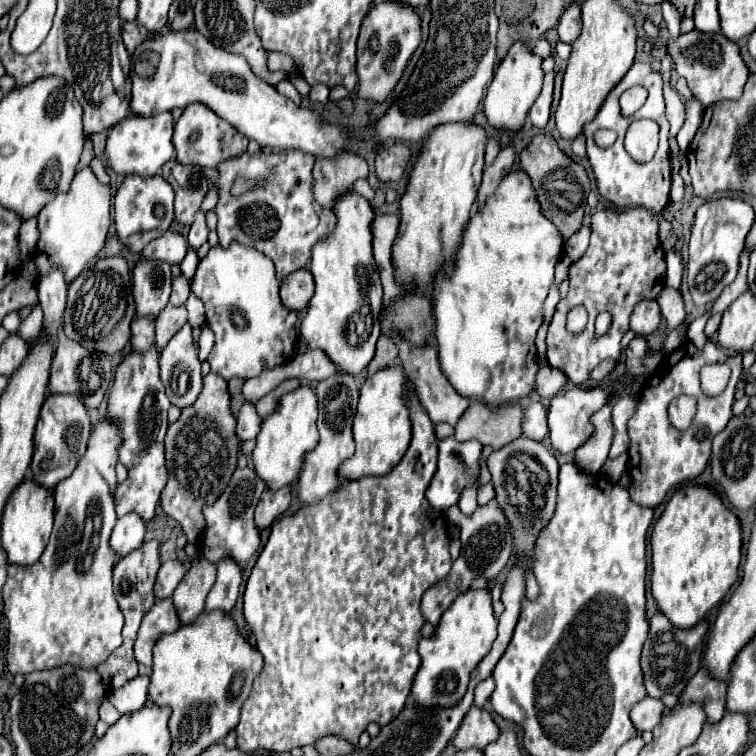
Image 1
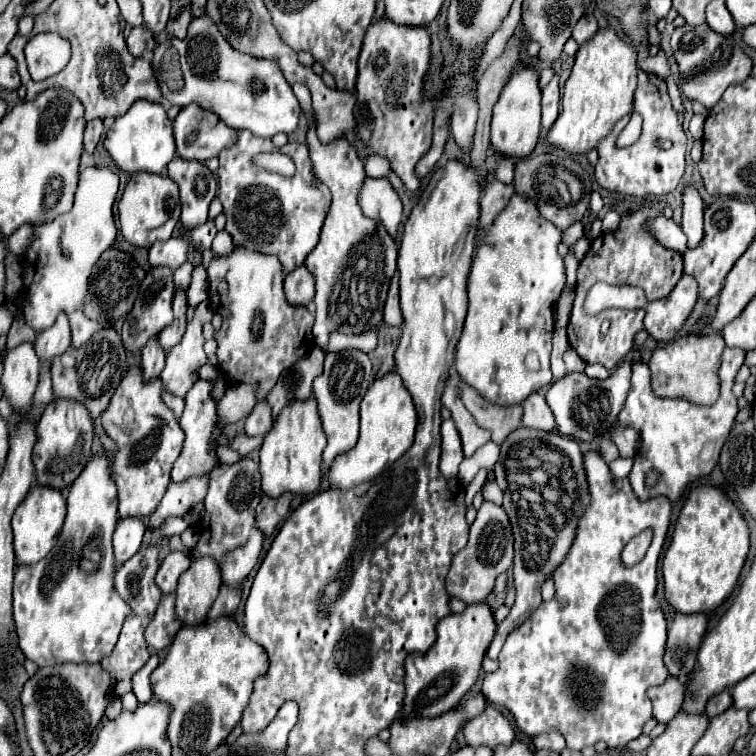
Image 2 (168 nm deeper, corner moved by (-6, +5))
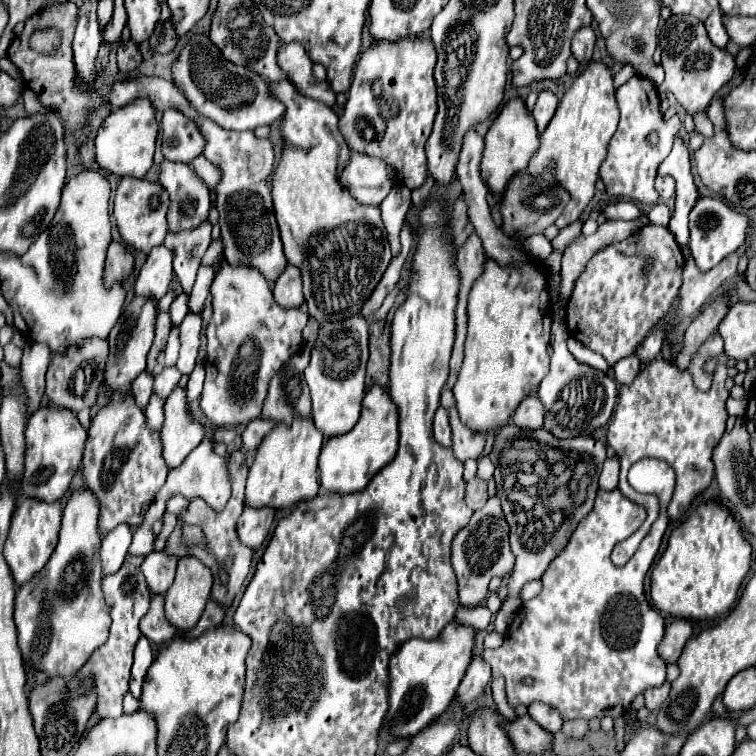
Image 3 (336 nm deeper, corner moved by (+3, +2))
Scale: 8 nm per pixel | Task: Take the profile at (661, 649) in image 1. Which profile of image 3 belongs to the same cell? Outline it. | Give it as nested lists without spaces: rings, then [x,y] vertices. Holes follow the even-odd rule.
[[[676,618],[668,628],[666,634],[658,646],[658,654],[664,658],[664,662],[676,662],[682,654],[682,648],[686,640],[692,636],[692,624],[684,618]]]

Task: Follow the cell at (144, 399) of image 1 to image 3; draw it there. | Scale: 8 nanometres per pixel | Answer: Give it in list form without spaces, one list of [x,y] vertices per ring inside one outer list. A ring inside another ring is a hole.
[[[116,394],[112,402],[100,408],[92,418],[82,460],[84,486],[96,496],[100,504],[100,534],[106,536],[122,522],[132,528],[140,526],[148,506],[154,502],[156,492],[164,486],[166,474],[168,468],[162,458],[160,432],[146,426],[144,412],[136,406],[132,396],[122,398]]]

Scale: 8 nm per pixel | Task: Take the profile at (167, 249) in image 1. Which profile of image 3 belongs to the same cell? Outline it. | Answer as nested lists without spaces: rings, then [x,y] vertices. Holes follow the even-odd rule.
[[[158,246],[148,254],[148,260],[136,278],[134,294],[146,296],[146,298],[152,298],[152,302],[158,302],[168,292],[172,278],[174,278],[172,254],[170,250],[166,250],[166,246]]]

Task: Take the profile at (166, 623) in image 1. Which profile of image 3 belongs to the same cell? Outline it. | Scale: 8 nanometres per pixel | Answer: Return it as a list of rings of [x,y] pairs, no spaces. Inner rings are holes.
[[[152,596],[150,610],[142,618],[140,630],[146,638],[150,638],[150,642],[156,642],[156,644],[170,642],[178,634],[178,630],[164,616],[164,596]]]

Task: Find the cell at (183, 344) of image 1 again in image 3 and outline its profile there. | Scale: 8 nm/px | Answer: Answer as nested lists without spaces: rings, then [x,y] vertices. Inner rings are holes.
[[[164,368],[164,372],[154,380],[154,392],[160,398],[166,398],[166,394],[170,394],[178,386],[180,376],[182,374],[180,374],[178,368]]]

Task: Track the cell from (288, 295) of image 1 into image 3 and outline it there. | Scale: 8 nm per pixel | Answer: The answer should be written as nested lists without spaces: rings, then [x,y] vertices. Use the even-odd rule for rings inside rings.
[[[286,266],[286,270],[278,276],[274,284],[274,300],[282,308],[300,308],[304,304],[302,294],[302,278],[296,266]]]

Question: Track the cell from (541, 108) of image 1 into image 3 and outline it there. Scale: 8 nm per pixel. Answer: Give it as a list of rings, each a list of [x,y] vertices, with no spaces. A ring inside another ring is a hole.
[[[550,90],[540,92],[538,102],[536,102],[534,110],[532,110],[532,116],[534,116],[534,120],[536,120],[538,132],[544,132],[544,130],[546,130],[546,126],[548,126],[548,122],[552,120],[556,108],[558,108],[558,98],[556,98]]]

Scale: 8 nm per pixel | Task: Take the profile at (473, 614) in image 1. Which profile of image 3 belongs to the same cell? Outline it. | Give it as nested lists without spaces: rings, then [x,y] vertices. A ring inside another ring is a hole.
[[[448,624],[446,630],[434,640],[424,642],[422,638],[412,638],[410,642],[404,642],[390,658],[388,674],[388,718],[384,726],[390,730],[396,738],[416,736],[420,730],[424,730],[428,724],[432,724],[440,714],[448,710],[448,706],[454,700],[454,694],[464,678],[464,672],[472,660],[474,650],[474,630],[468,626]]]

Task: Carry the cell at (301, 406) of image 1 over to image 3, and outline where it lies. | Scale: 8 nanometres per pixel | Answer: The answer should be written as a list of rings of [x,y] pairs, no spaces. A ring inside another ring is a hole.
[[[294,418],[292,424],[276,424],[256,450],[256,458],[246,484],[246,504],[254,508],[270,506],[276,510],[290,508],[296,506],[296,502],[314,498],[320,488],[318,456],[322,444],[324,436],[312,420]]]

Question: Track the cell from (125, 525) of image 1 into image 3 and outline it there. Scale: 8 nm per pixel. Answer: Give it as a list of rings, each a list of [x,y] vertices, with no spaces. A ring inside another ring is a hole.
[[[118,526],[114,528],[110,534],[106,534],[102,538],[102,548],[100,548],[100,560],[102,560],[102,572],[106,574],[114,574],[120,570],[126,554],[128,554],[128,546],[132,540],[132,530],[130,526]]]

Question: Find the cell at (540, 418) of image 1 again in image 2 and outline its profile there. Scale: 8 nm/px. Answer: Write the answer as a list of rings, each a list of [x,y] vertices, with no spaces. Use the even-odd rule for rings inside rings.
[[[541,393],[531,395],[523,403],[523,427],[529,429],[539,429],[539,431],[553,431],[555,429],[555,419],[545,403],[545,397]]]

